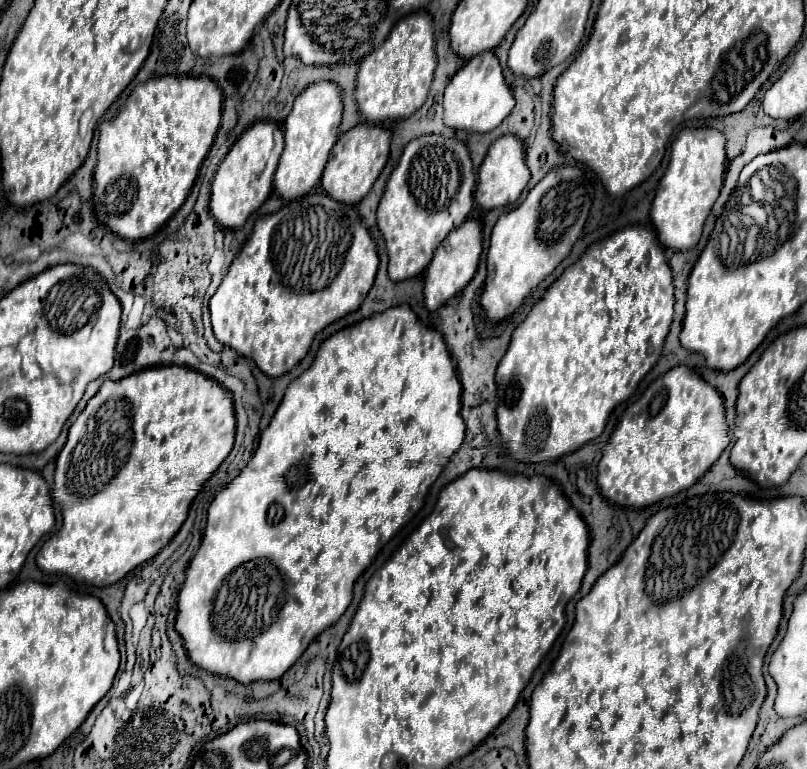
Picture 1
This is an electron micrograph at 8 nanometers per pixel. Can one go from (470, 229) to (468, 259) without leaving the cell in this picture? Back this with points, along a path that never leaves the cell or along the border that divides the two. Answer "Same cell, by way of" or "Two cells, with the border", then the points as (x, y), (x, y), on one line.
Same cell, by way of (471, 244)

